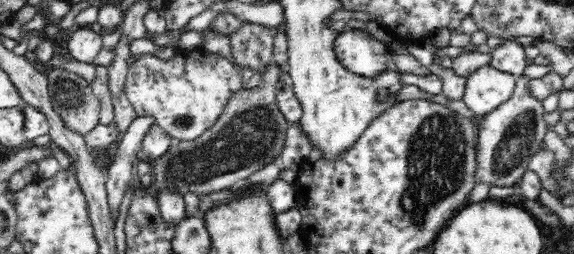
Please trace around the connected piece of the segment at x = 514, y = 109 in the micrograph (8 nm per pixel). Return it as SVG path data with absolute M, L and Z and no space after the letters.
M523 73L514 76L514 91L510 99L485 115L482 122L477 124L478 180L497 186L514 186L514 182L521 179L527 171L530 158L540 148L545 148L542 140L546 136L547 126L543 112L542 101L532 95L530 78Z

